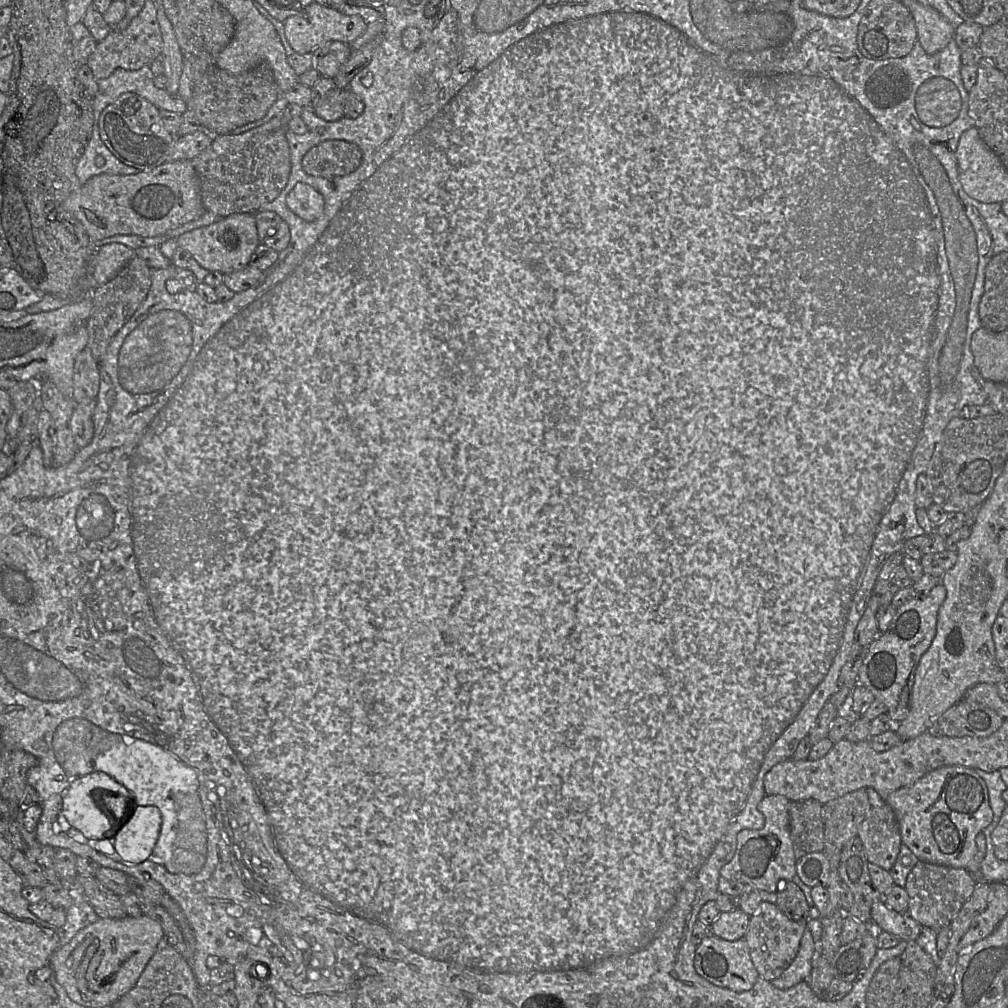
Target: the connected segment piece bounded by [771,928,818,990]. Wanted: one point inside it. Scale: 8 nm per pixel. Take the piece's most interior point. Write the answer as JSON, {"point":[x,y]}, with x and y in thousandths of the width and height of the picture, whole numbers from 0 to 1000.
{"point":[794,961]}

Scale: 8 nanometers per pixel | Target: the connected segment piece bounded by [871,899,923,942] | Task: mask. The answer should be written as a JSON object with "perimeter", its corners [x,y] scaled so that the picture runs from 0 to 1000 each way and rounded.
{"perimeter":[[[876,892],[869,894],[864,900],[864,920],[869,924],[879,924],[894,934],[909,934],[916,919],[901,906],[892,906],[882,901]]]}

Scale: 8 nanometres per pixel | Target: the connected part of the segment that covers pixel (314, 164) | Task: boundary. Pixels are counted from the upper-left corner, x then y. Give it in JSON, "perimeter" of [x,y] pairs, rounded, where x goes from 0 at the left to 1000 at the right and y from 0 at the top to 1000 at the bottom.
{"perimeter":[[[323,139],[310,146],[300,158],[306,174],[330,177],[350,169],[357,160],[357,149],[351,141]]]}

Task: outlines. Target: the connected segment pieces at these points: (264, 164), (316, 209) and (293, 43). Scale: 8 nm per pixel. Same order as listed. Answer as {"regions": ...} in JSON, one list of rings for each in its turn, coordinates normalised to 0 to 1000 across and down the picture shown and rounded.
{"regions":[[[[287,102],[280,111],[259,125],[236,134],[215,134],[208,145],[189,159],[198,179],[199,197],[204,210],[218,216],[232,211],[253,211],[260,203],[277,194],[289,171],[288,147],[283,132],[288,119],[298,115],[299,111],[299,105]]],[[[295,182],[284,195],[286,206],[299,217],[310,220],[321,209],[321,196],[310,185]]],[[[309,3],[295,16],[289,16],[282,22],[284,38],[291,51],[297,54],[310,53],[313,48],[327,42],[349,43],[363,29],[364,21],[356,15],[342,15],[326,5]]]]}

